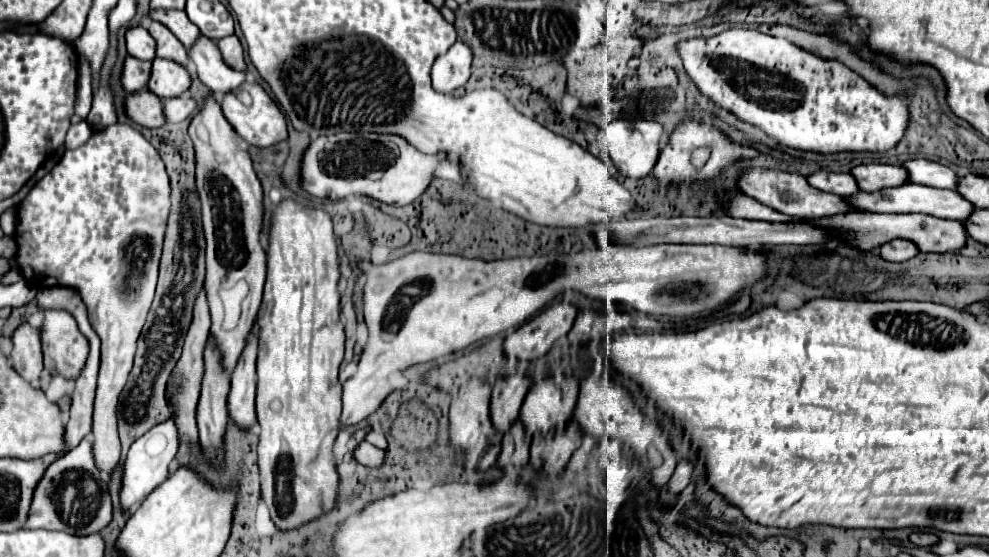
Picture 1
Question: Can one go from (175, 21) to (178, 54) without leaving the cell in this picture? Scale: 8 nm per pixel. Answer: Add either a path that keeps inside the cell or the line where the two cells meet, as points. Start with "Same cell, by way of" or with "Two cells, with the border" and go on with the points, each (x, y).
Two cells, with the border (151, 19), (164, 24), (188, 51)

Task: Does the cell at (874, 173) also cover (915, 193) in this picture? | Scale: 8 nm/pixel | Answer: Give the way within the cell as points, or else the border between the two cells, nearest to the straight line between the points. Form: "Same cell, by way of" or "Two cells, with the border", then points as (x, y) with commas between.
Two cells, with the border (860, 191), (868, 193), (880, 192), (885, 191), (887, 188), (901, 187), (903, 186), (903, 184), (909, 183)

